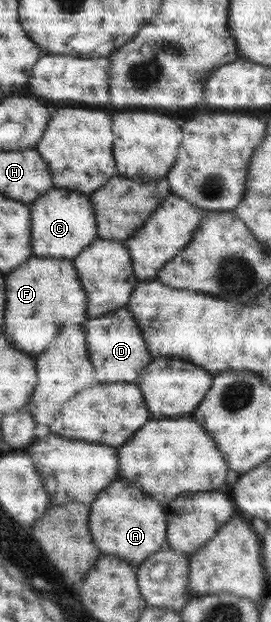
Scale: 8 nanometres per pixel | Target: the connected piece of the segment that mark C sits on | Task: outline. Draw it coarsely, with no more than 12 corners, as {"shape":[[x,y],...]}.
{"shape":[[52,187],[29,208],[32,255],[73,259],[97,238],[88,196]]}

